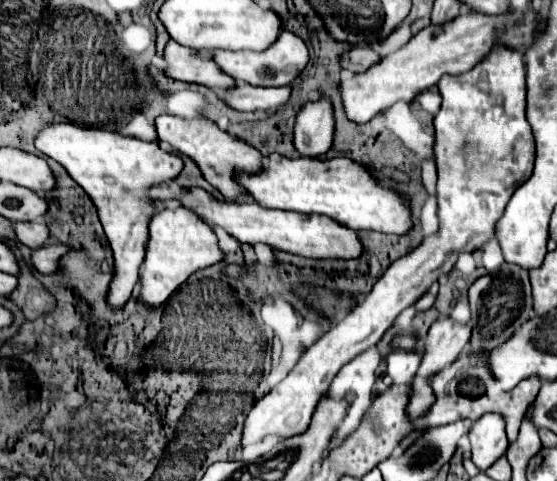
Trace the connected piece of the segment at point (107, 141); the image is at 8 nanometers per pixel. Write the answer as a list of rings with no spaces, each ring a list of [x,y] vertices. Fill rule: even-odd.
[[[67,122],[47,124],[35,134],[33,144],[45,156],[57,160],[95,202],[115,258],[115,274],[105,300],[111,310],[123,310],[139,280],[139,266],[145,258],[147,224],[155,202],[145,190],[173,180],[183,168],[181,158],[161,150],[157,142],[121,136],[111,130],[81,128]]]

